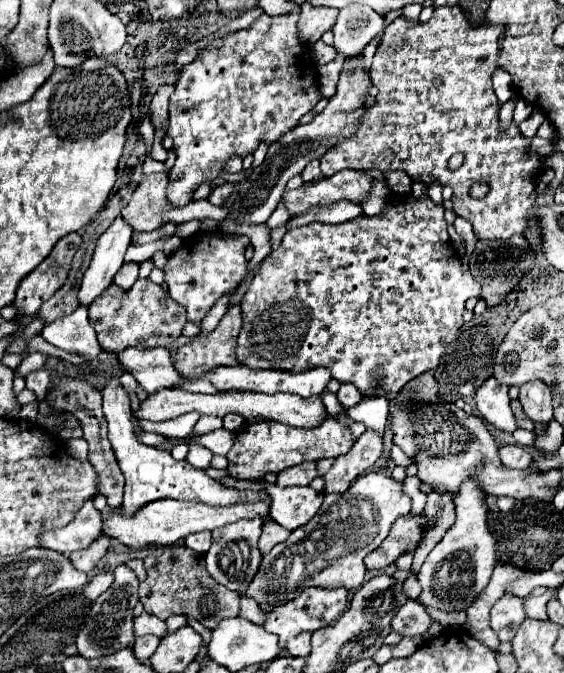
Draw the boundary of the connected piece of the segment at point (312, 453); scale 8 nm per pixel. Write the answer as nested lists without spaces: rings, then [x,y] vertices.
[[[335,418],[325,420],[321,428],[295,428],[289,424],[281,424],[265,420],[248,426],[241,434],[237,434],[233,448],[227,452],[229,460],[229,474],[241,480],[255,480],[267,476],[269,472],[277,474],[285,468],[297,466],[305,460],[323,460],[323,458],[337,458],[347,454],[353,446],[355,438],[351,430],[339,424]]]

